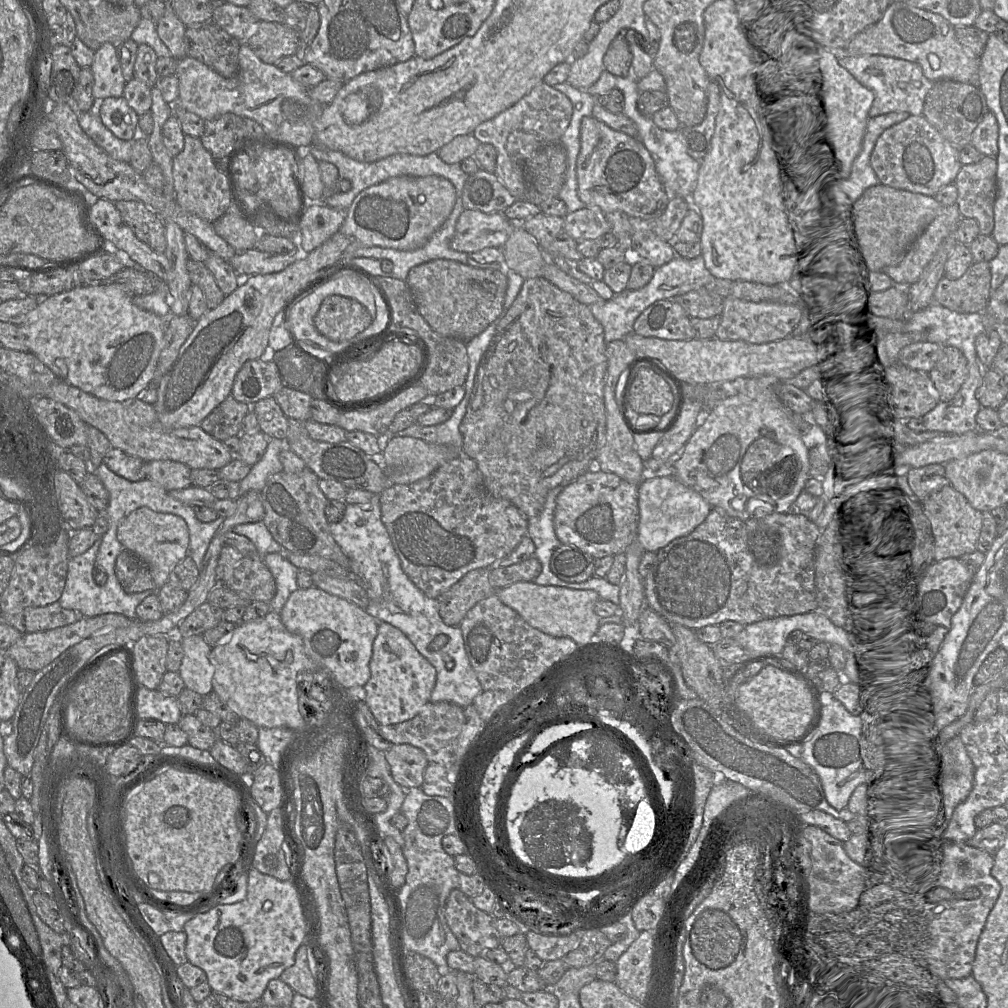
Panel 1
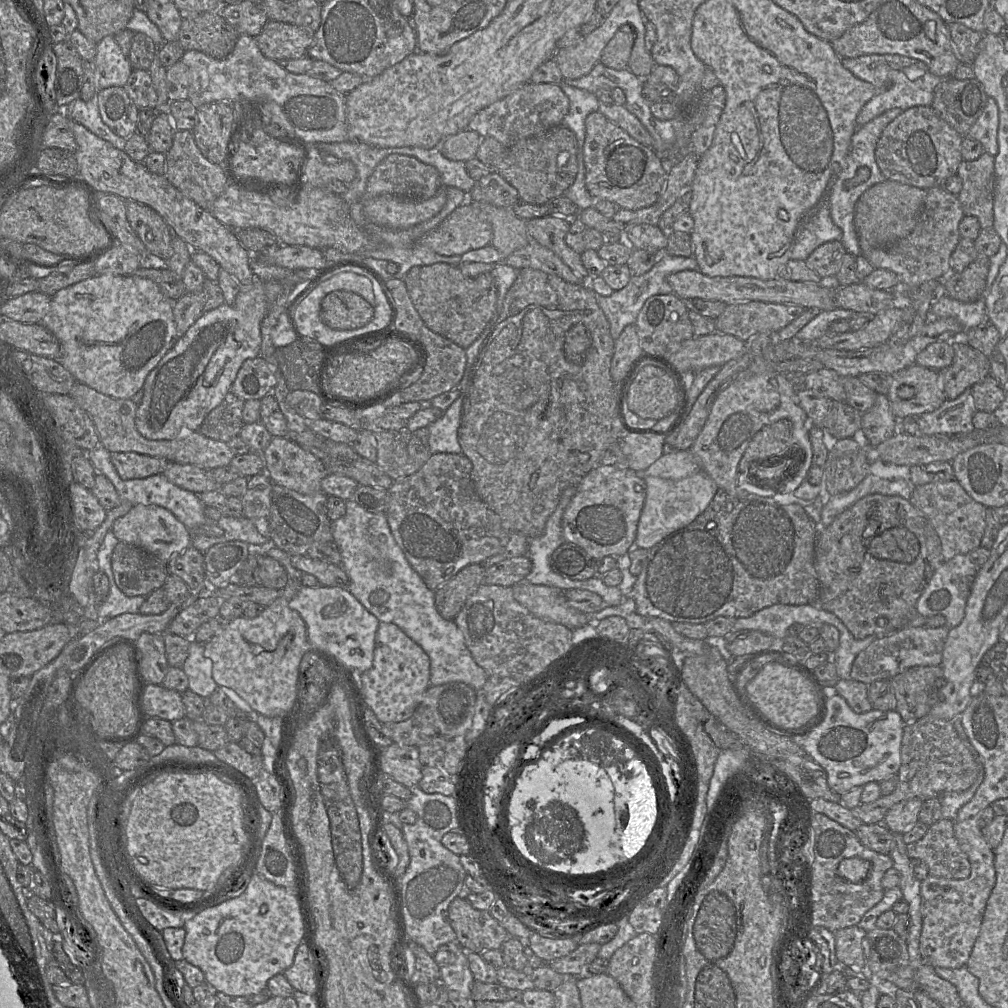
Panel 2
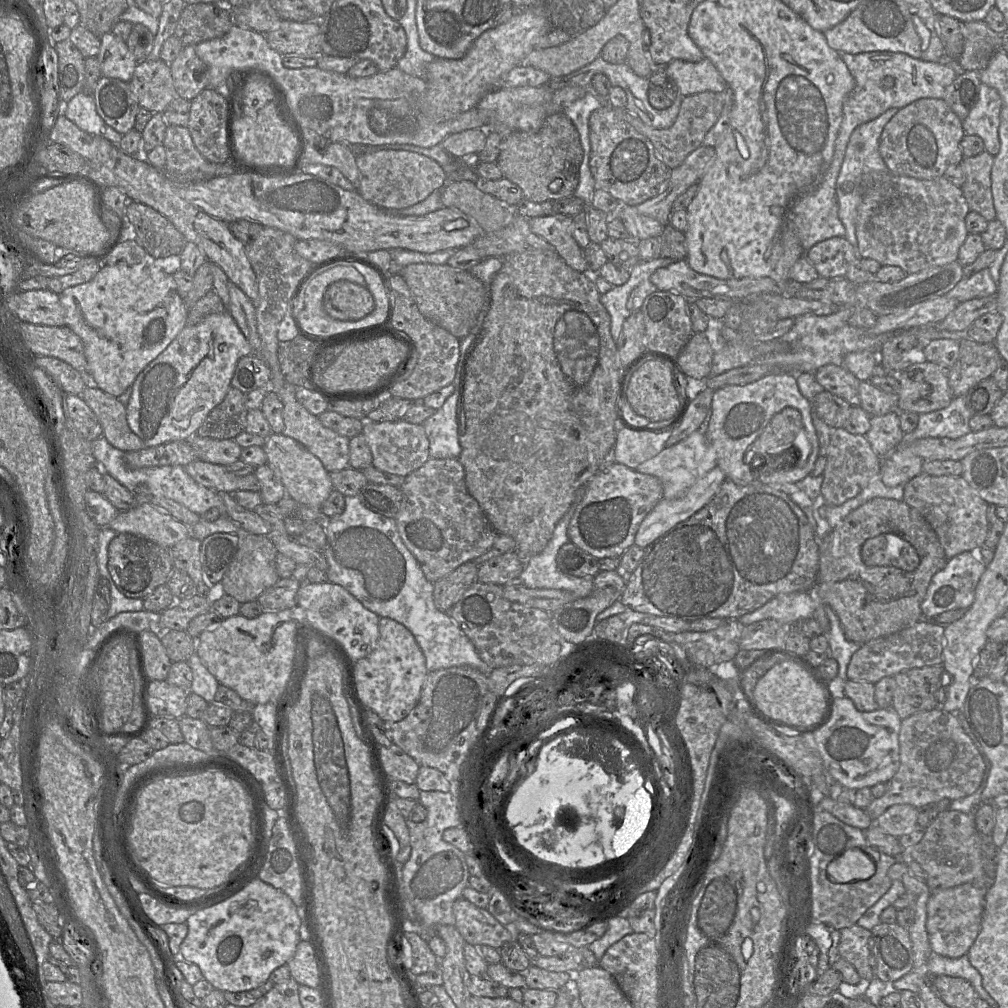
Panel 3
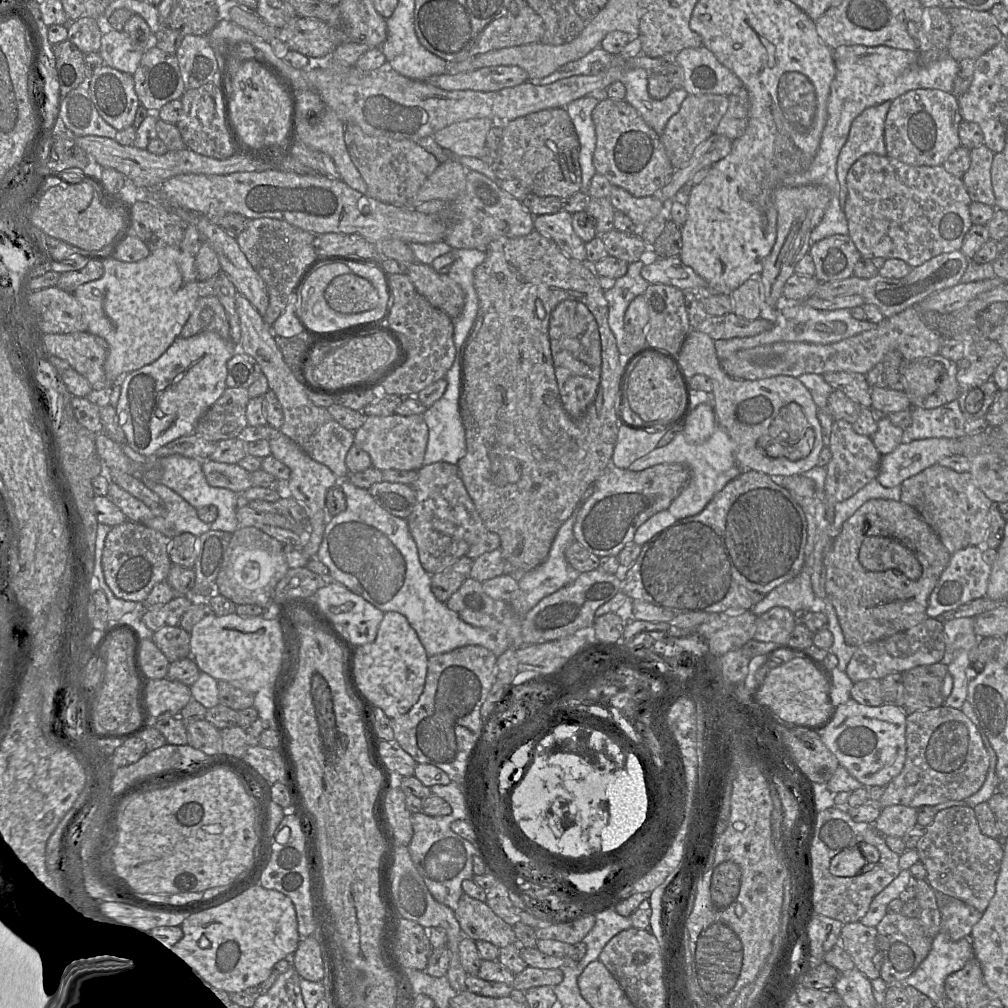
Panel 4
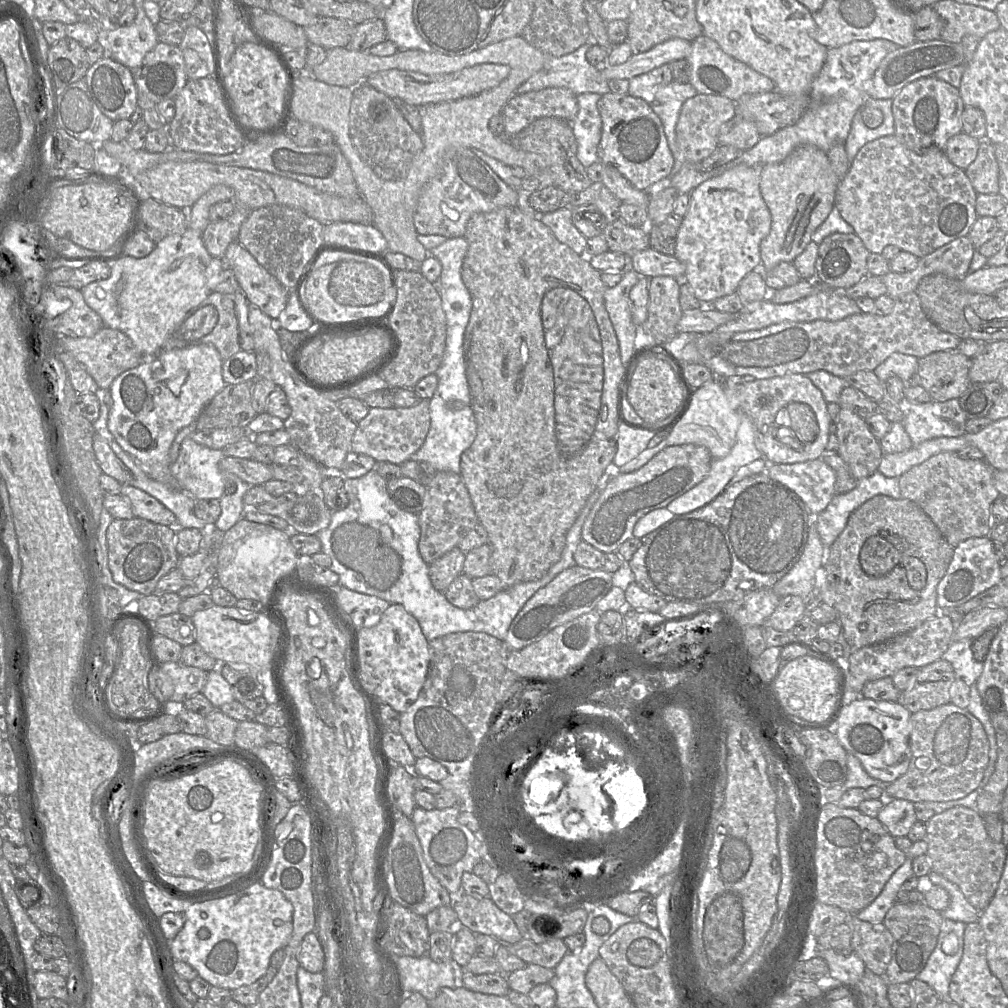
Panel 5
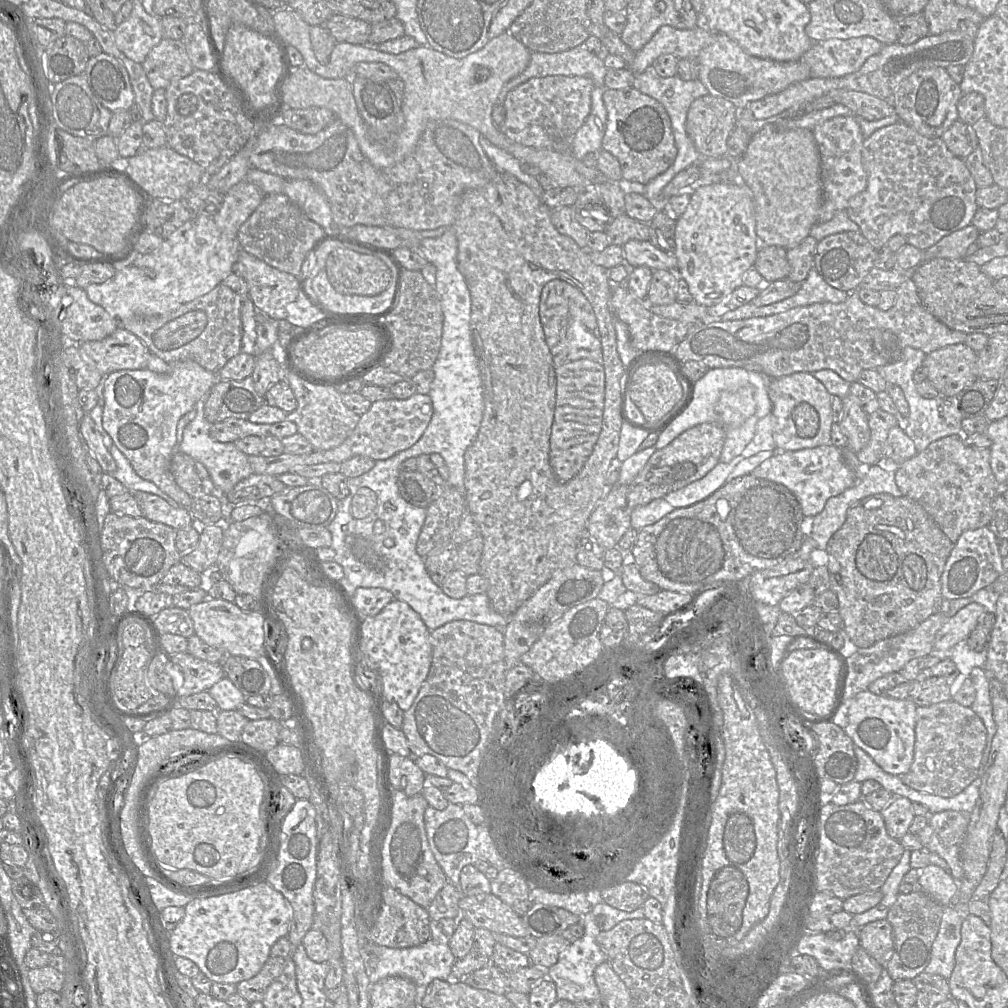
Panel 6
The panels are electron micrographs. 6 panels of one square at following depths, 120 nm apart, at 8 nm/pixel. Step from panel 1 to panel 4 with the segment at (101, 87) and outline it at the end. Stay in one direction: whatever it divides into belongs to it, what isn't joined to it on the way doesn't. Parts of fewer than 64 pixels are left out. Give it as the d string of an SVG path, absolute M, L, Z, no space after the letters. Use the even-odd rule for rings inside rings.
M104 27L99 53L105 65L133 75L145 50L135 47L123 31Z

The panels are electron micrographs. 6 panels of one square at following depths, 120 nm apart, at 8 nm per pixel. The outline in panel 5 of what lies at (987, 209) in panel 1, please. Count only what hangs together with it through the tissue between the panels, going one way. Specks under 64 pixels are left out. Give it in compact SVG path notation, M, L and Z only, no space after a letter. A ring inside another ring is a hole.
M986 139L980 140L977 156L966 168L965 173L977 194L999 193L999 166L994 144Z

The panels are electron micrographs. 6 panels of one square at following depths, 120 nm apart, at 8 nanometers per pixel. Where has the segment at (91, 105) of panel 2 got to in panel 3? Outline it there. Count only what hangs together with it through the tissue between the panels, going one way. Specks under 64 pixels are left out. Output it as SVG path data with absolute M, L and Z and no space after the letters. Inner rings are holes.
M79 92L63 105L63 114L81 130L108 139L118 145L124 134L107 125L96 111L92 93Z

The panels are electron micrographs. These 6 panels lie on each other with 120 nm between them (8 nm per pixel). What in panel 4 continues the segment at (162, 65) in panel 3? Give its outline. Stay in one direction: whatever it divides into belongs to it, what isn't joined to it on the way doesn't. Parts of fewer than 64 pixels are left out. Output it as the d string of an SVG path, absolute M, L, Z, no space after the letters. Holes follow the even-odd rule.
M150 45L133 74L140 104L149 112L158 112L168 102L180 99L186 88L175 54L167 54Z

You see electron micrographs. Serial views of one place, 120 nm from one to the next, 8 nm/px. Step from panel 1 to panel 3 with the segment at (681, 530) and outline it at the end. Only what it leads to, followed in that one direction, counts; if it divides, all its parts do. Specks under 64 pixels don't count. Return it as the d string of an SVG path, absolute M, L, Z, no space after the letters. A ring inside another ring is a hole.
M715 467L681 498L674 500L663 498L641 522L634 544L646 548L674 526L690 518L714 497L725 480L724 472Z

